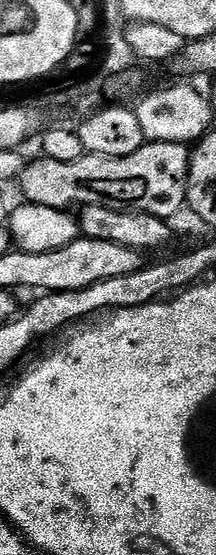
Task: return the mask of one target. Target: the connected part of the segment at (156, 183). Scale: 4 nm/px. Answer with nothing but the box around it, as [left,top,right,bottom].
[18,141,190,219]

